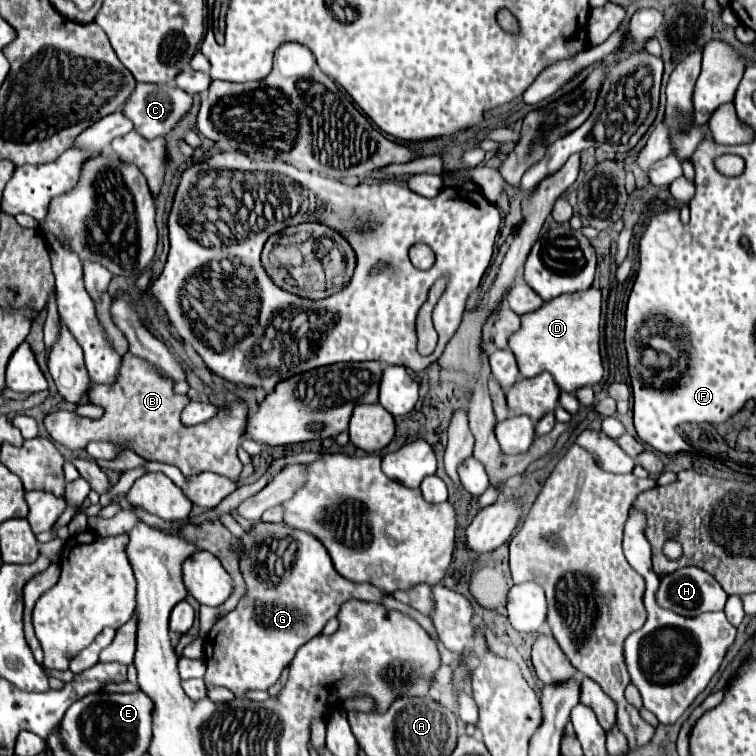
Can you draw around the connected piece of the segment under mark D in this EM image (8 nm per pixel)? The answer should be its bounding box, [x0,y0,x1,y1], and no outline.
[509,289,603,391]

